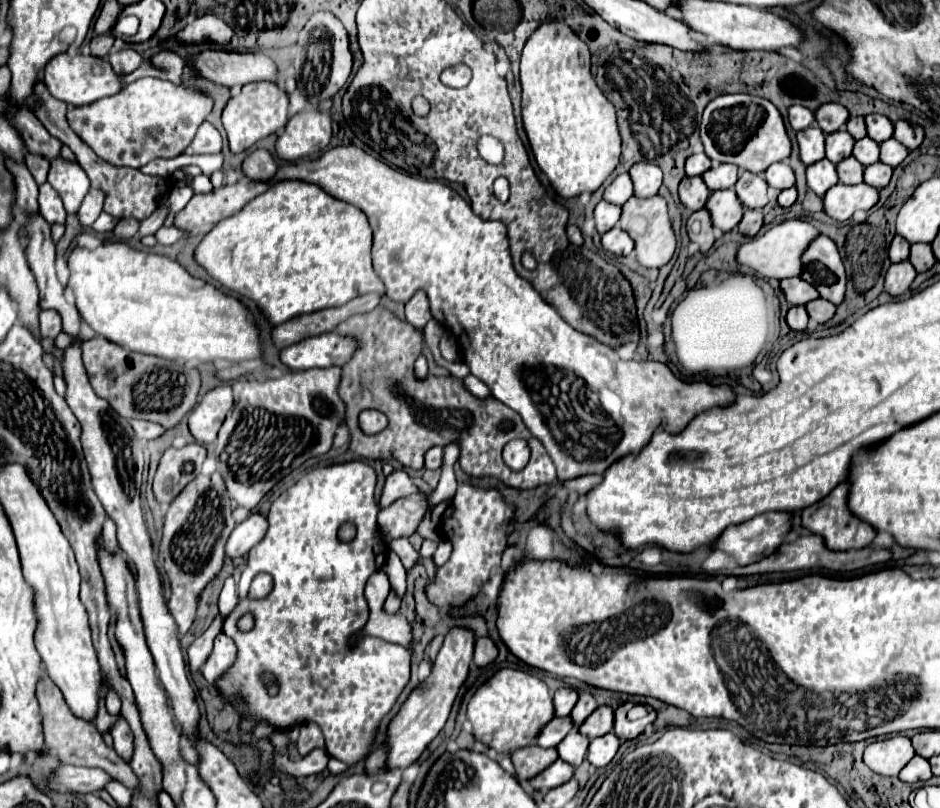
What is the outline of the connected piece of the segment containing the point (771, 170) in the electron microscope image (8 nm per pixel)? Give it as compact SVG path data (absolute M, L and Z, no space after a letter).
M780 161L780 163L770 165L770 167L764 171L764 179L766 179L766 183L768 183L770 187L782 191L782 189L794 185L794 171L790 169L788 163Z

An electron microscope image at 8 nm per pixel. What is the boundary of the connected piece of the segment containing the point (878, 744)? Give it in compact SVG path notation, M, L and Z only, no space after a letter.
M894 735L888 739L878 739L870 743L864 751L864 763L878 775L896 777L900 769L914 757L910 739L904 735Z

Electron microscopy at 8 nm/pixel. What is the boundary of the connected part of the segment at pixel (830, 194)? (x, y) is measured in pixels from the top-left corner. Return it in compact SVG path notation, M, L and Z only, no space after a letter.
M838 183L826 191L822 201L824 201L824 213L828 217L832 217L834 221L846 221L852 217L854 211L858 209L868 211L870 207L874 207L878 201L878 191L864 183L854 187Z

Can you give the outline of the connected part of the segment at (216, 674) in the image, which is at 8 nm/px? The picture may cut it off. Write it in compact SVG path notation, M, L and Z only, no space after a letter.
M220 633L214 641L214 651L210 653L208 661L202 667L202 677L212 687L218 687L216 681L220 681L220 677L230 669L230 665L234 665L236 657L238 657L238 649L236 649L234 641L230 637L226 637L224 633Z

